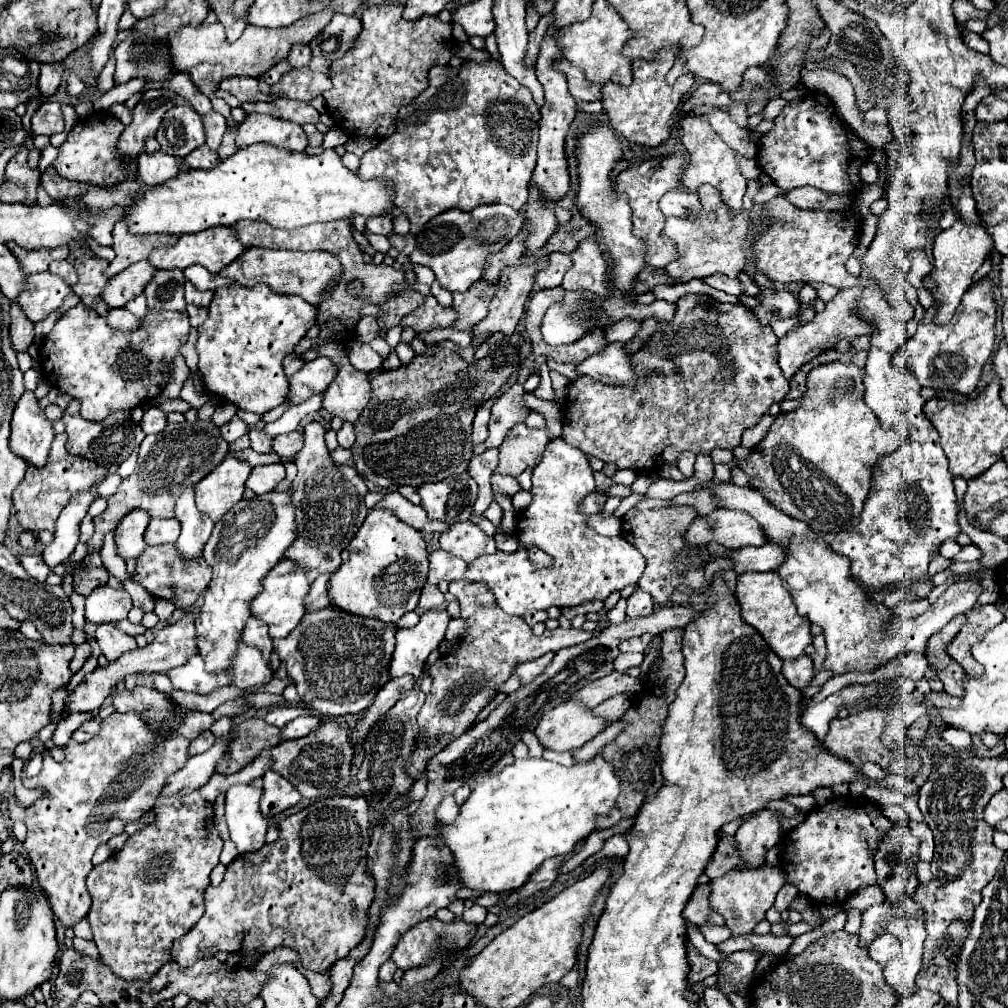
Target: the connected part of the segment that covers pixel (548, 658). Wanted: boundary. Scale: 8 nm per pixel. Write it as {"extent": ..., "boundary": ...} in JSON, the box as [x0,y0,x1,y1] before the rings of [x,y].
{"extent":[514,652,554,684],"boundary":[[[548,652],[548,654],[540,656],[540,658],[532,660],[532,662],[524,662],[524,664],[520,664],[520,666],[514,670],[514,674],[518,674],[518,676],[522,678],[522,684],[528,684],[528,680],[534,680],[534,678],[552,662],[552,658],[554,658],[554,654]]]}

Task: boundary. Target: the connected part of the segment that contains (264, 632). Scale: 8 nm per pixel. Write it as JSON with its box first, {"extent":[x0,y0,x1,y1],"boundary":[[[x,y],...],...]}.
{"extent":[242,618,272,664],"boundary":[[[248,618],[248,624],[242,632],[242,640],[248,644],[248,646],[254,646],[262,652],[266,664],[270,664],[270,652],[272,652],[272,640],[268,636],[268,628],[264,628],[264,624],[260,624],[258,620],[254,618]]]}

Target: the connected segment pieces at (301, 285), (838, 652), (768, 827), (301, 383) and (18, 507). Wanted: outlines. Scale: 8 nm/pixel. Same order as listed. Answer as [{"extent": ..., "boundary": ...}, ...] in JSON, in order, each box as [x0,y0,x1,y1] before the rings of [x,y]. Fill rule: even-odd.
[{"extent":[220,248,340,304],"boundary":[[[246,248],[232,264],[220,270],[220,276],[230,278],[236,284],[254,288],[256,284],[268,284],[274,292],[294,294],[310,304],[318,304],[324,298],[324,286],[330,286],[340,276],[340,262],[330,252],[292,252],[292,250],[268,250]]]},{"extent":[698,482,982,674],"boundary":[[[706,482],[698,488],[708,488],[716,498],[716,508],[742,510],[750,514],[764,530],[770,544],[780,544],[786,548],[784,562],[774,572],[780,576],[784,588],[794,598],[794,604],[800,614],[808,616],[814,624],[822,626],[828,656],[824,662],[824,670],[832,670],[834,674],[850,672],[850,670],[874,670],[880,664],[896,658],[902,650],[924,652],[928,638],[944,628],[954,616],[966,614],[978,600],[982,586],[978,582],[956,582],[946,588],[946,592],[930,606],[928,612],[914,620],[894,618],[892,612],[882,604],[872,604],[866,590],[852,580],[850,560],[832,552],[826,540],[812,532],[808,524],[790,518],[782,510],[774,508],[764,500],[762,492],[752,486],[736,486],[728,482]],[[890,622],[890,628],[884,624]]]},{"extent":[736,810,782,870],"boundary":[[[760,810],[754,818],[746,820],[736,832],[736,848],[740,852],[740,862],[748,868],[758,870],[766,862],[766,852],[780,840],[782,830],[778,822],[778,812]]]},{"extent":[286,358,336,404],"boundary":[[[316,358],[312,362],[306,362],[302,370],[298,370],[290,380],[288,380],[288,394],[286,394],[286,404],[302,404],[314,394],[326,392],[330,382],[336,376],[336,366],[328,358]]]},{"extent":[14,434,108,532],"boundary":[[[56,434],[50,456],[48,456],[48,464],[44,468],[28,466],[24,482],[14,492],[14,510],[18,514],[20,526],[30,532],[42,532],[42,530],[54,532],[56,520],[62,508],[66,508],[66,504],[72,500],[72,494],[90,490],[94,484],[100,484],[106,478],[106,474],[108,474],[106,468],[98,466],[96,462],[68,454],[66,434]]]}]

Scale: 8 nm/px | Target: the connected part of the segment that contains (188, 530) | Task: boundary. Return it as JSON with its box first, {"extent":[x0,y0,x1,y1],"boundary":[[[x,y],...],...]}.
{"extent":[174,486,214,560],"boundary":[[[186,486],[184,492],[178,496],[174,514],[182,526],[176,546],[184,558],[192,560],[202,554],[202,548],[204,548],[214,524],[212,524],[212,520],[208,520],[208,516],[202,516],[202,512],[198,512],[198,508],[194,504],[192,486]]]}

